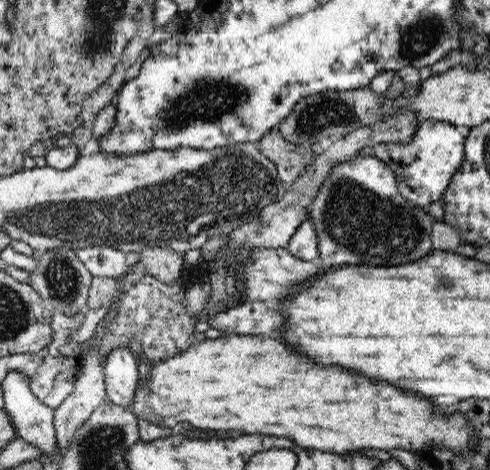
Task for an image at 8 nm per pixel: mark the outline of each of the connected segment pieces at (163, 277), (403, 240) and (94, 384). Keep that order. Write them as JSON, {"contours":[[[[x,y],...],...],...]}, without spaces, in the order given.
{"contours":[[[[148,247],[140,252],[140,262],[148,269],[148,274],[164,284],[176,283],[186,266],[183,255],[160,247]]],[[[359,152],[352,158],[335,163],[330,168],[310,211],[318,238],[319,257],[325,269],[342,266],[400,266],[430,254],[433,249],[431,233],[436,220],[426,209],[406,201],[399,192],[391,168],[375,156]]],[[[98,353],[84,354],[81,376],[75,382],[72,394],[54,409],[53,423],[61,450],[66,450],[67,444],[76,438],[79,427],[104,403],[105,388],[102,357]]]]}

